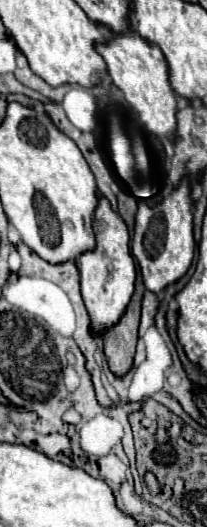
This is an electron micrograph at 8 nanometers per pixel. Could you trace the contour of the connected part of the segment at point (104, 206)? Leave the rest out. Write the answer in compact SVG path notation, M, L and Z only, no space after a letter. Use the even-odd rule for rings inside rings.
M100 197L96 219L98 219L96 221L98 247L82 255L82 259L78 259L78 269L80 269L80 281L82 281L82 299L90 317L90 333L92 337L102 339L108 333L108 329L112 329L126 313L126 307L134 293L136 267L130 255L130 235L128 235L126 223L122 221L118 213L112 211L108 199L104 197Z

